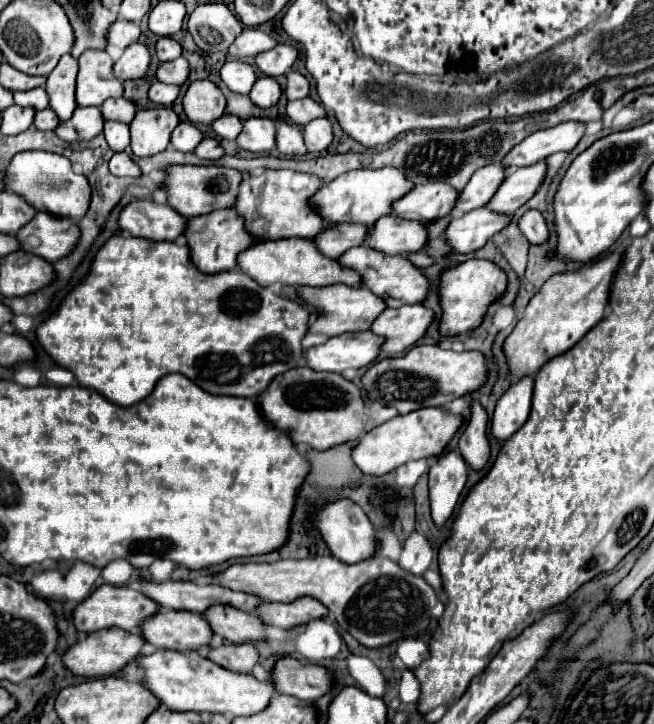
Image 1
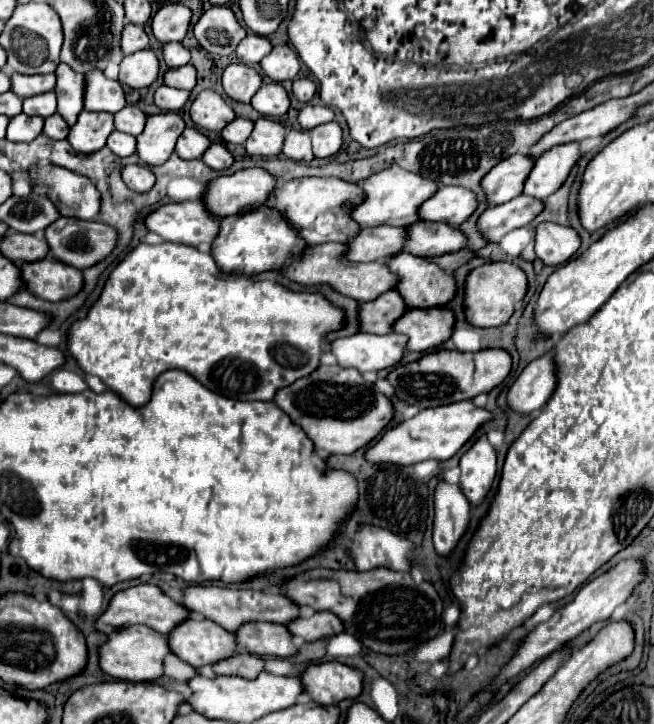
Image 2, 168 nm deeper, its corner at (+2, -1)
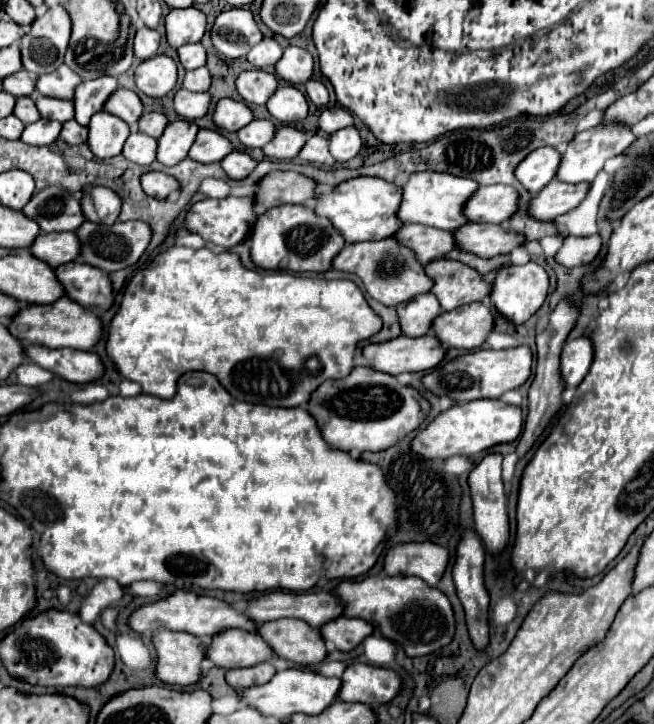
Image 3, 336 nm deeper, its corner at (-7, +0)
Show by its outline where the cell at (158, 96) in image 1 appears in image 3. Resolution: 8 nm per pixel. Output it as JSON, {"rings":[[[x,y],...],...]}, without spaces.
{"rings":[[[179,89],[175,93],[175,111],[185,117],[185,119],[199,119],[207,113],[209,103],[211,103],[211,95],[209,93],[193,93],[187,89]]]}

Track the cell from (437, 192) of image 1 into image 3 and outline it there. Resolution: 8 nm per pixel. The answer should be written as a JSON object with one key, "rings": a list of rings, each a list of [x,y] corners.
{"rings":[[[491,185],[479,187],[463,207],[463,215],[473,223],[497,223],[509,219],[517,209],[517,191],[509,185]]]}

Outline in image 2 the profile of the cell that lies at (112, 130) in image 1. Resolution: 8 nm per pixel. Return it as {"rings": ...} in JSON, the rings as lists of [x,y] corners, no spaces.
{"rings":[[[114,130],[114,132],[110,134],[110,138],[108,138],[108,148],[110,148],[116,156],[120,156],[120,158],[132,156],[132,154],[136,152],[136,138]]]}

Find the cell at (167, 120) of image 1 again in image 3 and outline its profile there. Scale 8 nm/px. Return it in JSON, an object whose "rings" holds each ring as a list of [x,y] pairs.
{"rings":[[[179,119],[167,123],[163,135],[157,139],[157,161],[171,167],[187,157],[199,127],[193,121]]]}

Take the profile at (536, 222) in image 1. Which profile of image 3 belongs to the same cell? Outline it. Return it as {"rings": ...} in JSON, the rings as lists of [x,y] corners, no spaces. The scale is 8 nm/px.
{"rings":[[[567,235],[561,249],[555,255],[555,261],[563,267],[579,267],[591,263],[601,249],[601,237],[599,235],[587,235],[587,237],[573,237]]]}

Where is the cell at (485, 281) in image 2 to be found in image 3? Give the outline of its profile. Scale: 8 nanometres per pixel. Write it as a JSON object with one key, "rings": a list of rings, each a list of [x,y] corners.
{"rings":[[[531,261],[527,265],[505,265],[505,267],[501,267],[497,271],[497,277],[491,283],[489,299],[497,307],[499,315],[513,321],[515,325],[521,325],[543,305],[547,291],[549,291],[549,277],[547,277],[545,269]]]}

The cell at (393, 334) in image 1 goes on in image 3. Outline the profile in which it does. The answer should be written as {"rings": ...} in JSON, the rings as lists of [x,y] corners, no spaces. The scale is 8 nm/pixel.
{"rings":[[[469,303],[453,311],[443,311],[431,323],[431,333],[437,335],[441,345],[445,343],[445,347],[449,349],[467,349],[467,351],[479,349],[491,329],[493,329],[493,313],[487,303]]]}

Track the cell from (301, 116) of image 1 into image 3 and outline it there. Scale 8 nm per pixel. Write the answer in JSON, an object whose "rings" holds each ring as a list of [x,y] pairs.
{"rings":[[[339,105],[323,109],[321,115],[319,115],[319,127],[327,135],[331,135],[331,133],[335,133],[335,131],[339,131],[343,127],[349,127],[349,125],[353,125],[353,117],[351,117],[351,113],[347,109],[343,109]]]}

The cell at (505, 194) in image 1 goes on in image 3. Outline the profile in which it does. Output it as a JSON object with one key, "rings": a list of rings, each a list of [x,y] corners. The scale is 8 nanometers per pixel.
{"rings":[[[597,125],[593,129],[581,131],[573,137],[567,151],[561,155],[561,163],[555,173],[555,179],[563,183],[591,183],[595,175],[603,169],[603,163],[609,157],[621,155],[633,141],[635,141],[635,135],[631,133],[631,129],[619,127],[619,125]]]}

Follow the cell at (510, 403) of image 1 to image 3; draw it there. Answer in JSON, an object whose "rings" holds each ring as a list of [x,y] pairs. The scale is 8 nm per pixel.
{"rings":[[[579,337],[579,339],[567,341],[563,345],[559,371],[561,371],[563,385],[567,389],[577,387],[583,381],[583,377],[589,371],[591,361],[593,361],[591,357],[593,357],[593,345],[589,343],[589,337]]]}

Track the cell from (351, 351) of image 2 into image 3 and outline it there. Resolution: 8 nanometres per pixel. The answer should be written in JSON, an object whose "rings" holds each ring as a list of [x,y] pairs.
{"rings":[[[401,335],[385,343],[369,343],[361,353],[371,361],[371,369],[399,375],[405,371],[429,371],[437,367],[445,351],[447,349],[433,335],[415,339]]]}

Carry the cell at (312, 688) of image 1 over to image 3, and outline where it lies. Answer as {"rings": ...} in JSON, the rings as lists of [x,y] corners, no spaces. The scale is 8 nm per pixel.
{"rings":[[[365,663],[349,665],[341,675],[339,701],[357,701],[371,707],[389,703],[401,689],[401,679],[395,671]]]}

